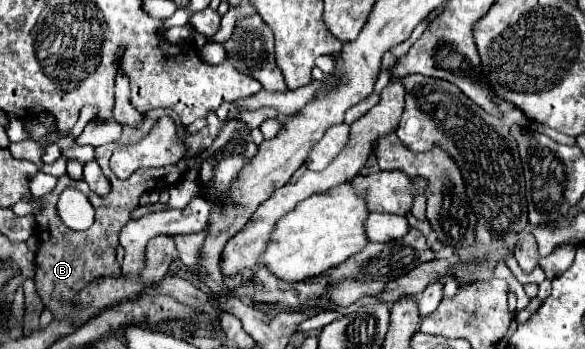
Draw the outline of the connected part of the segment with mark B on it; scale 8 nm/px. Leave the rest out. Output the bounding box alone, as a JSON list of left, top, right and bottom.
[24,144,188,318]

